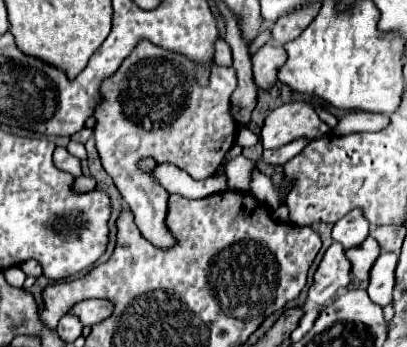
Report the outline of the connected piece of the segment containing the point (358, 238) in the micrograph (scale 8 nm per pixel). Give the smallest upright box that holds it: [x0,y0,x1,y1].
[333,209,369,249]

